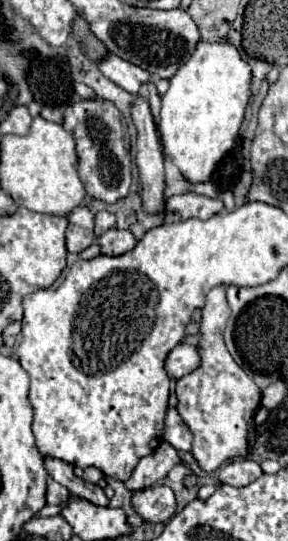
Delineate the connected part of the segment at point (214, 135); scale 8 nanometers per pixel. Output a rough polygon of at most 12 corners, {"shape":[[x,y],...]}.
{"shape":[[199,41],[163,95],[163,151],[191,183],[233,149],[251,65]]}

